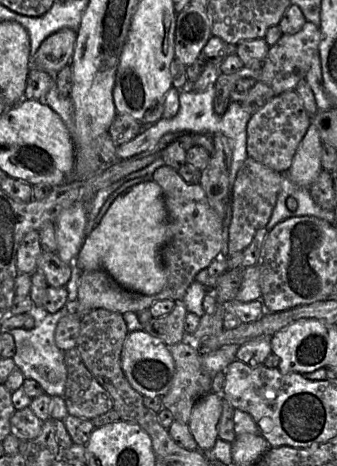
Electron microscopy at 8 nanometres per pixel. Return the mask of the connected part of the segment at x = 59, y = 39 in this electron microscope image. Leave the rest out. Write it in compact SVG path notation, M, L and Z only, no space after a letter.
M63 28L46 37L40 44L34 57L32 67L50 74L57 74L70 63L77 38L77 31Z

